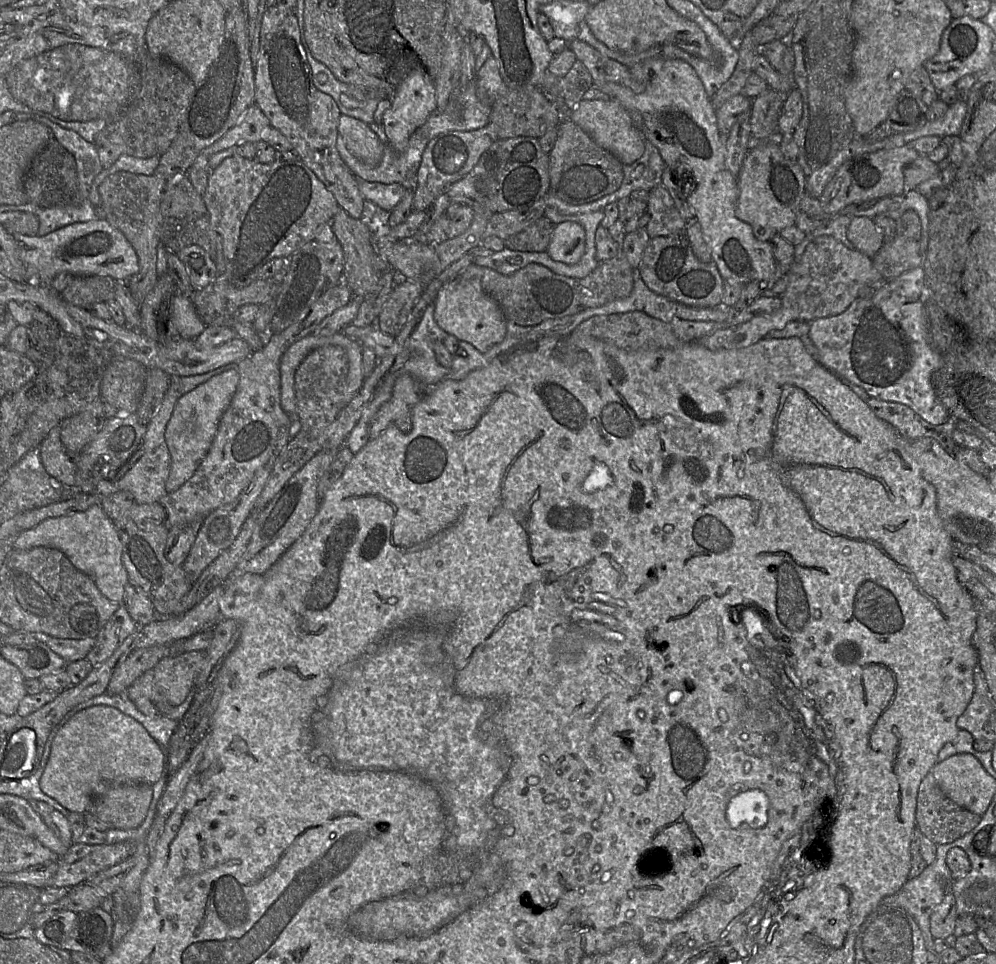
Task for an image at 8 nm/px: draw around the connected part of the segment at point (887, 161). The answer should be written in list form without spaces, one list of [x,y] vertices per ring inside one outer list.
[[[910,145],[867,152],[844,162],[825,186],[818,198],[828,216],[836,216],[844,207],[888,196],[901,195],[906,191],[904,167],[920,154]]]

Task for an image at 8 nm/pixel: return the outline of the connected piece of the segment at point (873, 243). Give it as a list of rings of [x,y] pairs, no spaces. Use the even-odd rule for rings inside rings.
[[[852,216],[847,237],[854,248],[872,258],[882,247],[884,233],[874,220],[866,216]]]

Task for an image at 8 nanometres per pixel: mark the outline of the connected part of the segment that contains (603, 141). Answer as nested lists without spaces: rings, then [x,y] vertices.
[[[613,99],[584,100],[569,109],[570,119],[586,132],[601,148],[612,153],[622,164],[632,164],[645,151],[646,139],[633,125],[632,120],[621,104]]]

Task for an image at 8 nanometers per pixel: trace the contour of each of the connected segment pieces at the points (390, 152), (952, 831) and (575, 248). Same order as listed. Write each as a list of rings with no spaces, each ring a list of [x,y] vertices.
[[[418,127],[411,135],[406,150],[402,153],[397,153],[388,143],[385,143],[382,160],[376,167],[367,166],[354,157],[339,133],[336,148],[342,160],[357,178],[383,184],[401,183],[415,190],[416,174],[428,142],[428,138],[423,134],[423,128]]]
[[[929,772],[921,781],[917,792],[915,824],[917,829],[934,844],[949,844],[973,830],[980,822],[976,815],[950,800],[938,786],[933,774]]]
[[[563,222],[555,226],[547,253],[551,259],[565,264],[576,264],[585,252],[586,233],[576,222]]]

